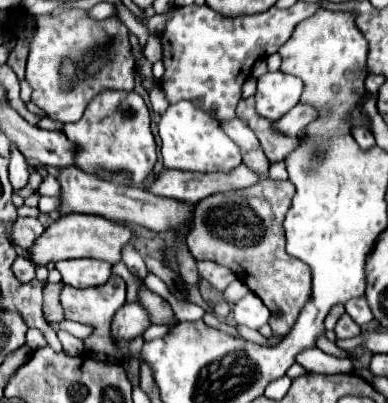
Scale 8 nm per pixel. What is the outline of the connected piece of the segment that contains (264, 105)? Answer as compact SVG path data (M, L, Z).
M266 72L258 78L256 110L260 116L278 120L300 102L304 82L284 72Z

